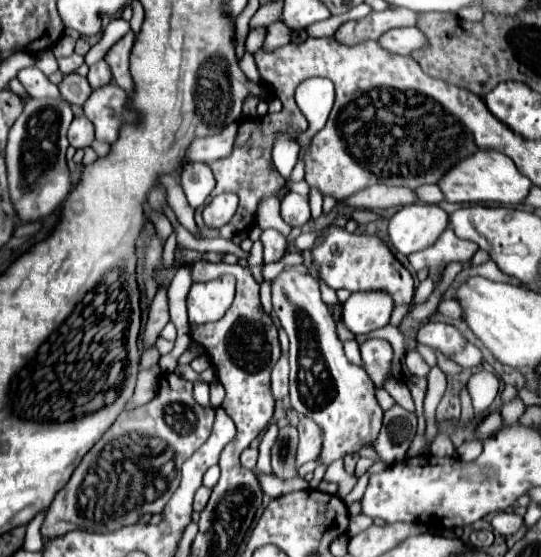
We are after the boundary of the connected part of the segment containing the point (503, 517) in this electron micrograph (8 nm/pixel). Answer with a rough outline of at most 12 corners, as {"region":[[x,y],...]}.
{"region":[[497,513],[491,519],[493,531],[503,537],[521,527],[515,513]]}

